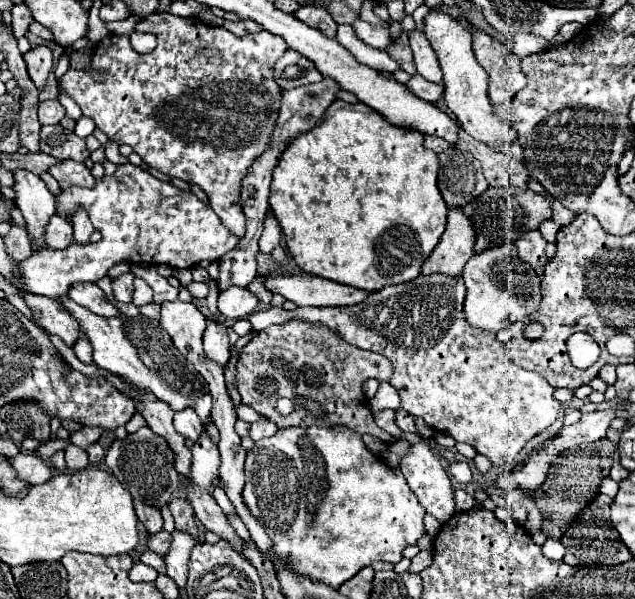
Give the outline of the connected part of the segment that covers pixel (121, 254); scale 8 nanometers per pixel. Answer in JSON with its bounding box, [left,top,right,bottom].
[17,163,239,299]

